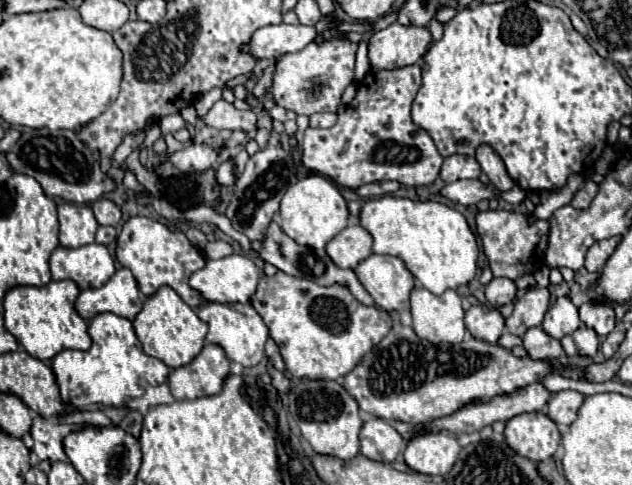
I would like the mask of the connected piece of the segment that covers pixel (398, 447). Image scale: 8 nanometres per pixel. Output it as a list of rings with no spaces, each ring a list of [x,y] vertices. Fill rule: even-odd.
[[[371,417],[363,423],[359,443],[361,453],[373,461],[395,461],[407,447],[407,441],[395,431],[395,427],[379,417]]]

